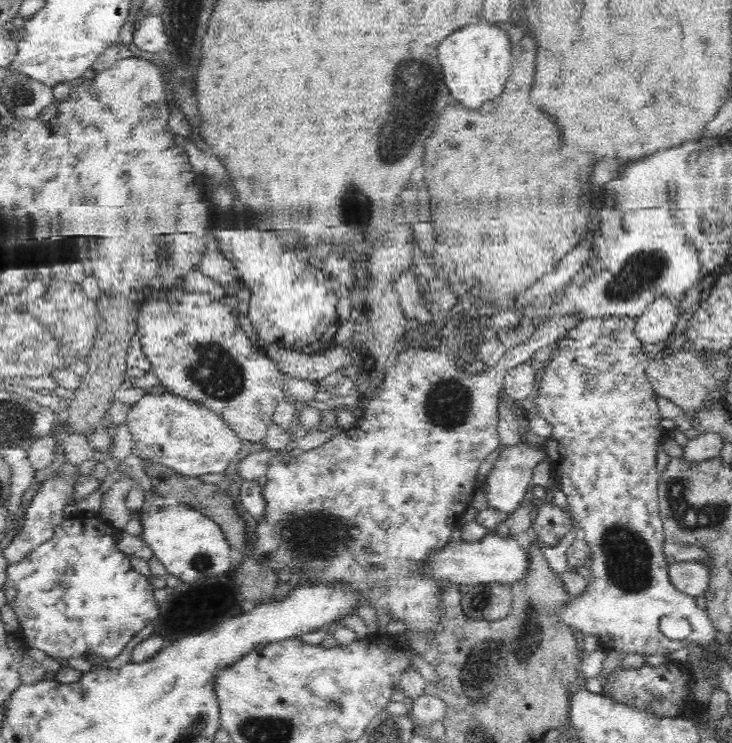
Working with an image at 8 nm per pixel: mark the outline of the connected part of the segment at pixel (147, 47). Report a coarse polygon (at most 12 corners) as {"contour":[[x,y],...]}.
{"contour":[[161,13],[135,21],[133,44],[158,53],[167,46]]}

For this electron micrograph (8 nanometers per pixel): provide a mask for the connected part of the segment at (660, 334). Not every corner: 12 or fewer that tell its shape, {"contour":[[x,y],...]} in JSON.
{"contour":[[659,297],[636,319],[641,344],[674,334],[680,306]]}

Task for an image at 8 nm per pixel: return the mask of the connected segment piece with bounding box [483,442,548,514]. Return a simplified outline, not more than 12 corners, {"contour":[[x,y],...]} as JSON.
{"contour":[[502,450],[483,484],[488,506],[510,514],[545,451]]}

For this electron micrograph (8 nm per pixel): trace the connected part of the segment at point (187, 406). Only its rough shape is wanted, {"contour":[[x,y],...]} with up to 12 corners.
{"contour":[[174,393],[130,407],[135,449],[186,477],[222,474],[242,439]]}

